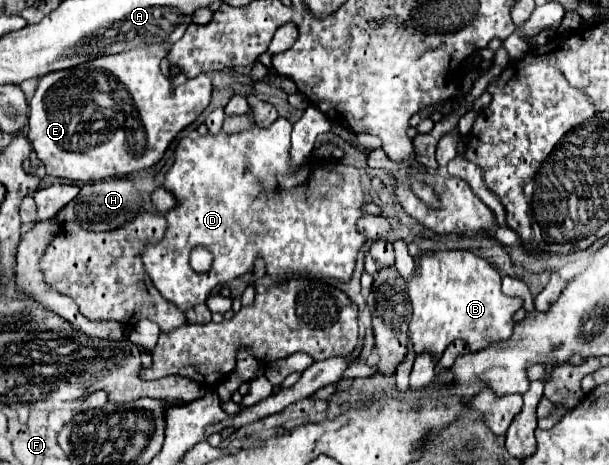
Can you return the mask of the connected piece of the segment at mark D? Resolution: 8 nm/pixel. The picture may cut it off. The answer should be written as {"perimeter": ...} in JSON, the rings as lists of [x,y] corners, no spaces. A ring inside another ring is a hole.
{"perimeter":[[[277,118],[267,130],[253,126],[241,134],[231,136],[223,132],[219,132],[217,136],[201,136],[199,132],[191,132],[179,142],[175,150],[175,164],[165,176],[165,188],[175,194],[179,206],[165,214],[169,224],[165,238],[155,246],[147,246],[143,252],[143,264],[163,298],[173,302],[181,310],[203,304],[217,284],[231,282],[251,272],[257,254],[263,254],[263,258],[267,260],[267,272],[273,278],[301,274],[329,276],[343,282],[351,278],[355,256],[365,242],[365,236],[359,234],[355,226],[363,216],[361,206],[365,204],[361,174],[355,166],[349,166],[345,162],[319,162],[319,166],[309,162],[301,170],[291,172],[289,140],[289,120]],[[195,246],[205,246],[215,256],[211,270],[205,274],[197,274],[189,268],[189,254]]]}

